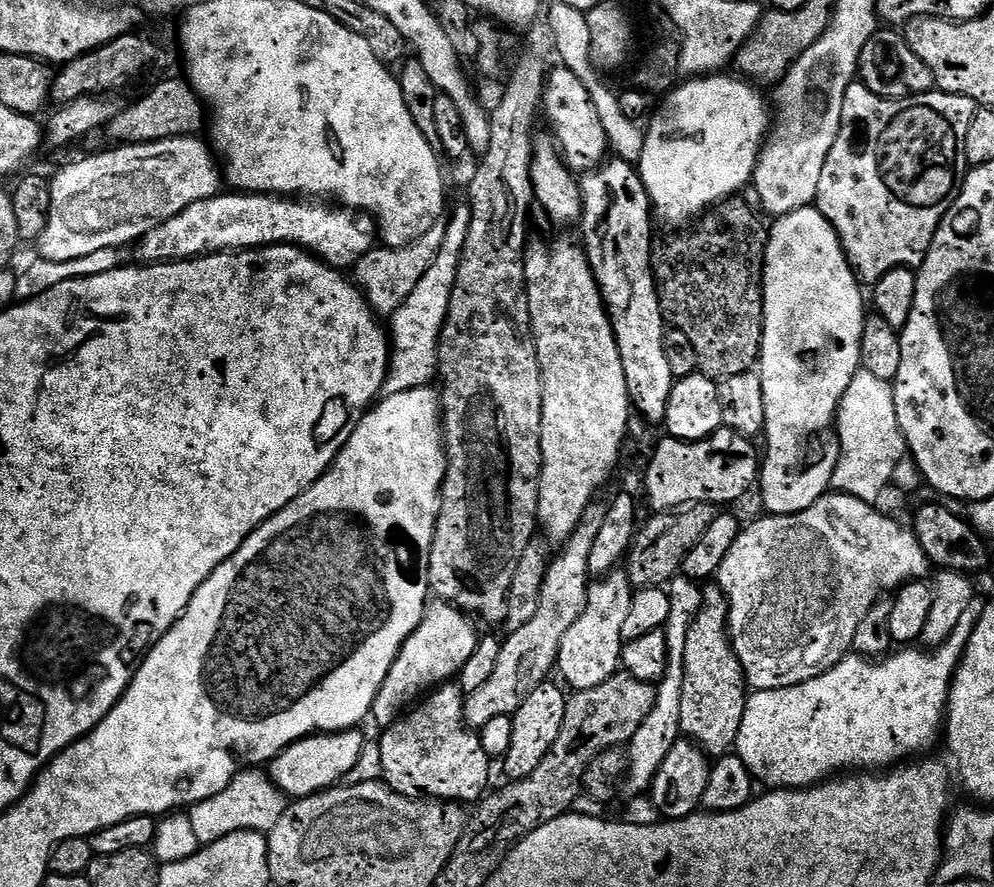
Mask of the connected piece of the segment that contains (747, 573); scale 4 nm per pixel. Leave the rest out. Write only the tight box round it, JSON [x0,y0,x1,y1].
[718,490,930,692]

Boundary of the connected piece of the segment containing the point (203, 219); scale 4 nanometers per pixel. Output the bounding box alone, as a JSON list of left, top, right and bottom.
[138,190,378,270]

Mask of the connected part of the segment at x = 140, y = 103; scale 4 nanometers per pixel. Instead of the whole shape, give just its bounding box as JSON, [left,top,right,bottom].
[106,78,206,145]

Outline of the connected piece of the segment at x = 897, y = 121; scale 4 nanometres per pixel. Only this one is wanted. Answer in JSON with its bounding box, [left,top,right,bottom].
[814,82,977,285]

